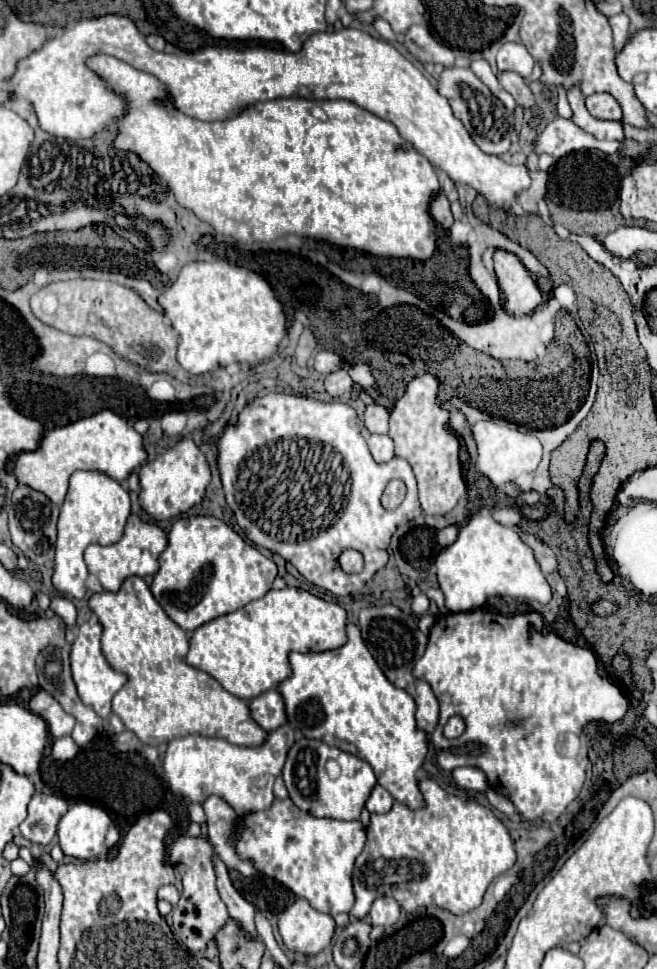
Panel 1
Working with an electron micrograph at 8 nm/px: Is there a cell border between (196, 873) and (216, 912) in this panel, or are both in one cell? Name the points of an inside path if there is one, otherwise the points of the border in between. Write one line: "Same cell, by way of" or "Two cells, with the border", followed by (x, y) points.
Same cell, by way of (205, 887), (212, 912)

